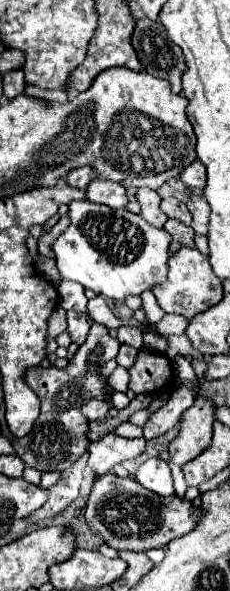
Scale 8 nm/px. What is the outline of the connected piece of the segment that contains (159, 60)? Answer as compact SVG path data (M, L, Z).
M138 19L136 29L132 35L132 45L138 53L138 59L144 67L154 77L166 79L172 85L172 93L182 91L182 75L186 71L184 55L178 45L170 41L168 45L168 35L164 25L154 21L154 31L152 31L152 21L150 19Z

